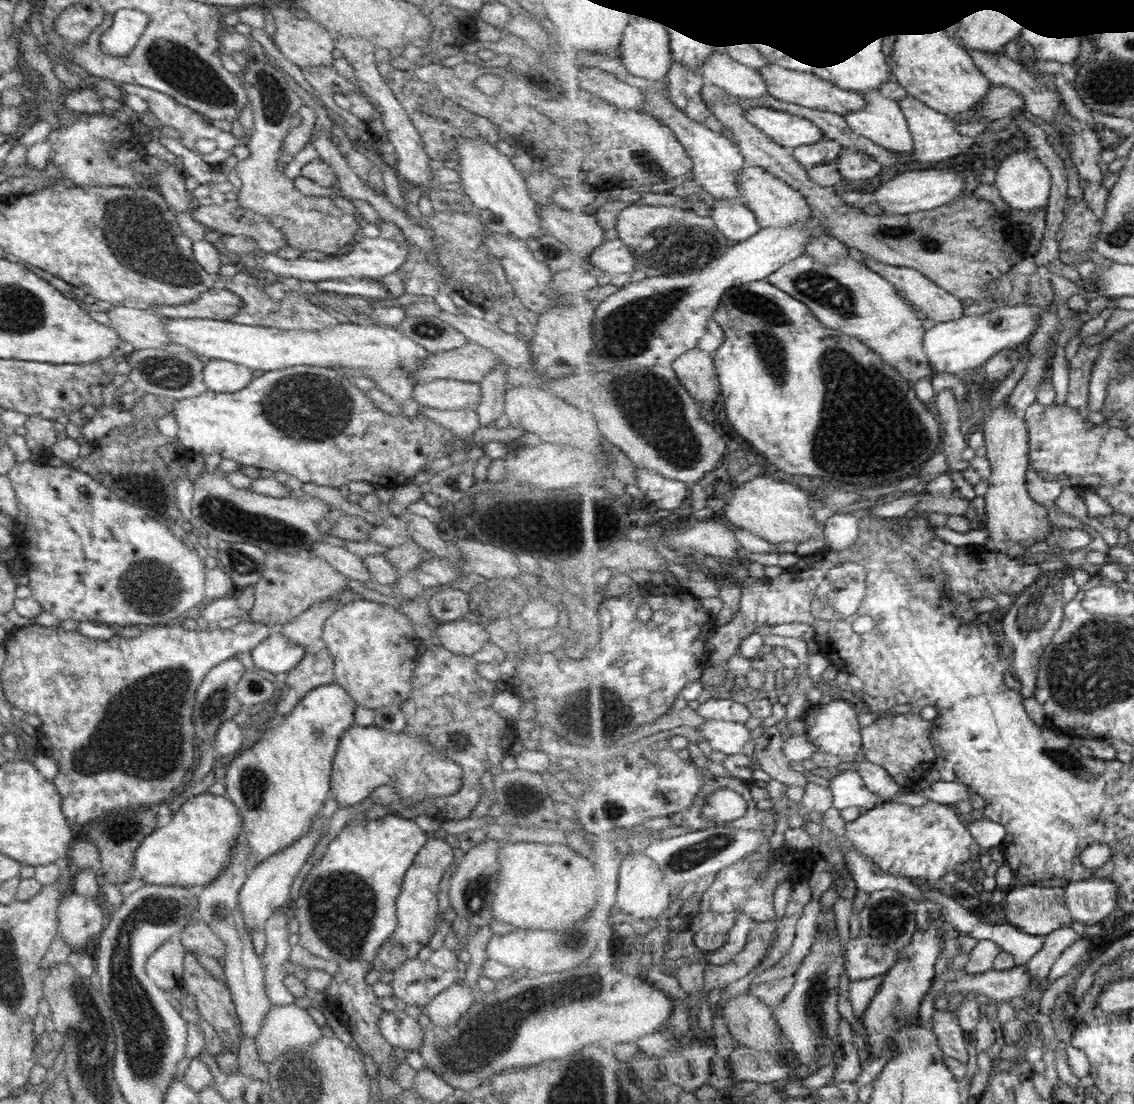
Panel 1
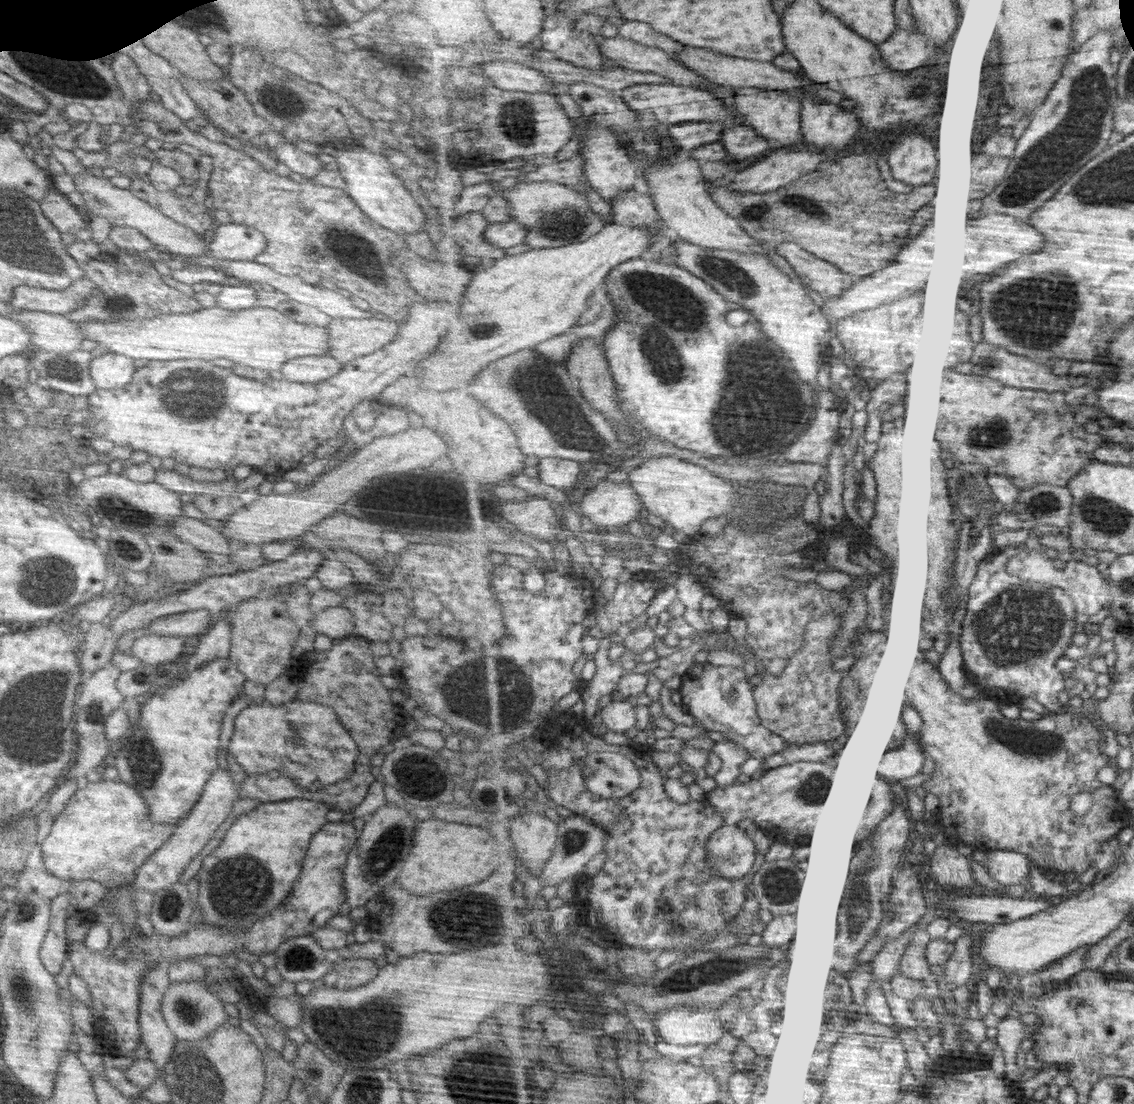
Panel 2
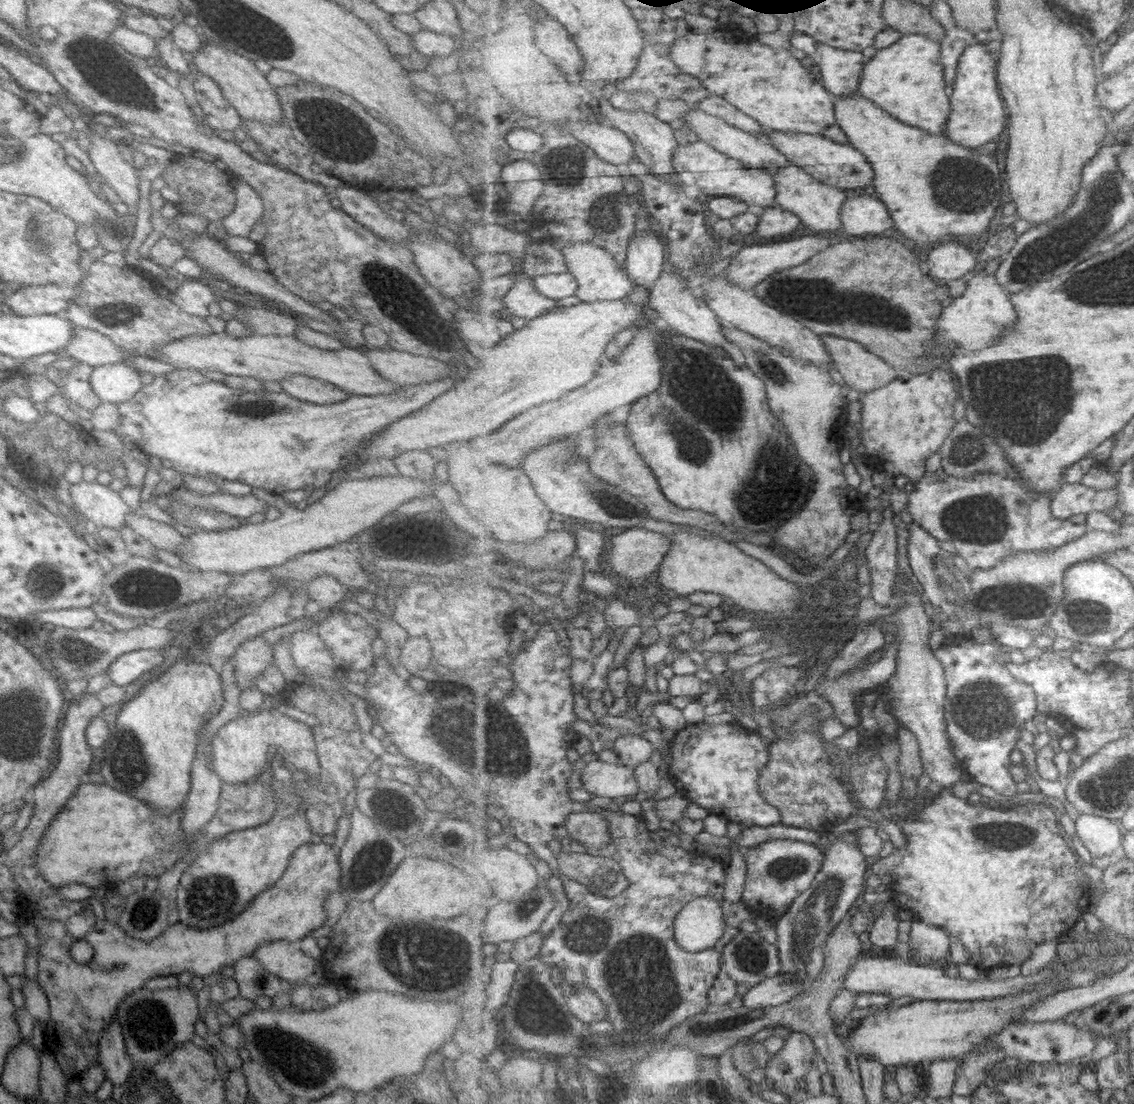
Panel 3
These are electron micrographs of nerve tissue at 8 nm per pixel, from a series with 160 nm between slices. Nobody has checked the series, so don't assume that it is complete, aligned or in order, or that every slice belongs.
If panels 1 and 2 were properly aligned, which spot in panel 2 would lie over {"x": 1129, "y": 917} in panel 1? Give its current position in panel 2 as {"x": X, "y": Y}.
{"x": 1065, "y": 879}

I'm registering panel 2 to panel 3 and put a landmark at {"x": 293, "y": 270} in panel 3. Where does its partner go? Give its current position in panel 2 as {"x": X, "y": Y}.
{"x": 257, "y": 245}

